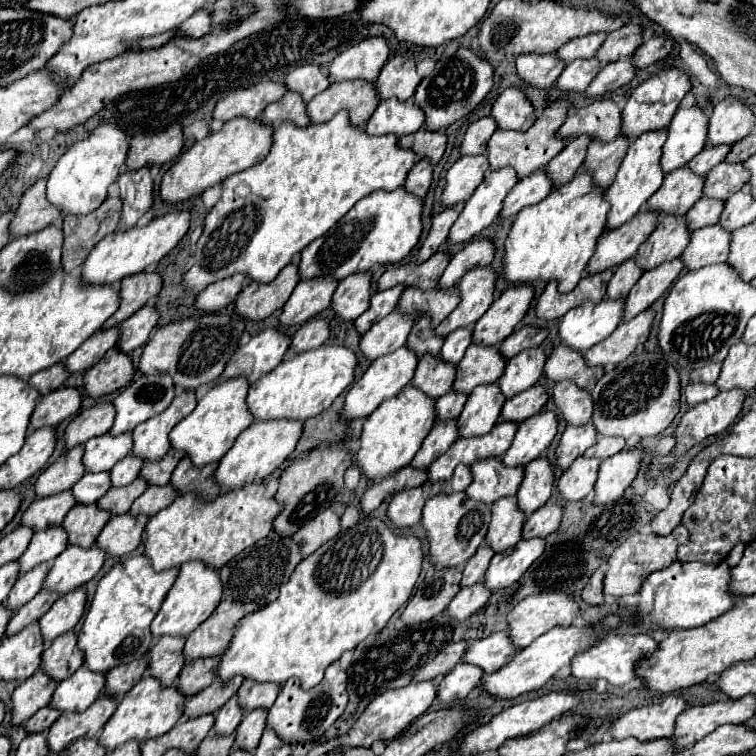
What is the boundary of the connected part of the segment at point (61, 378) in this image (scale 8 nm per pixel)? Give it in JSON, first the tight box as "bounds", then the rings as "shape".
{"bounds":[28,365,70,395],"shape":[[[52,365],[50,369],[44,369],[42,373],[34,373],[34,377],[28,379],[28,385],[36,389],[40,395],[48,395],[64,385],[64,381],[70,377],[70,373],[62,365]]]}

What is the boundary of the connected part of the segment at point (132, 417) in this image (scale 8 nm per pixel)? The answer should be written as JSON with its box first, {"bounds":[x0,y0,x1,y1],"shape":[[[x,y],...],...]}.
{"bounds":[112,375,174,435],"shape":[[[168,375],[138,377],[126,389],[122,389],[114,399],[114,425],[112,435],[122,435],[132,431],[138,423],[162,413],[174,399],[172,379]]]}

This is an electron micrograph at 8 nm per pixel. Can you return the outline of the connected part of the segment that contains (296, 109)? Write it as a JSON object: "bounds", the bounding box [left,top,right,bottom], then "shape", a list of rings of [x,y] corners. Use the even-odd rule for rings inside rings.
{"bounds":[260,93,310,127],"shape":[[[286,93],[280,101],[270,103],[260,117],[260,123],[270,127],[282,121],[292,121],[298,127],[306,127],[310,123],[306,115],[306,105],[302,103],[302,97],[298,93]]]}

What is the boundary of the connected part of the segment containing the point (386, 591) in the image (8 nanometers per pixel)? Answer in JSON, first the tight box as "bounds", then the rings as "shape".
{"bounds":[216,517,422,689],"shape":[[[362,517],[354,529],[340,531],[336,539],[330,539],[312,555],[302,559],[294,569],[286,585],[280,587],[276,601],[252,611],[234,627],[234,637],[228,649],[222,653],[216,679],[230,681],[236,675],[260,683],[284,685],[290,677],[300,679],[302,689],[312,689],[324,679],[324,671],[330,663],[340,659],[344,651],[352,651],[368,635],[380,633],[388,619],[410,599],[414,583],[420,575],[422,549],[416,537],[396,535],[380,519]]]}

